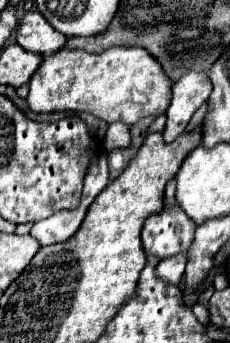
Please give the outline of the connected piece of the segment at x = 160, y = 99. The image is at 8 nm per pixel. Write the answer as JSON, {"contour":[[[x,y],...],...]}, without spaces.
{"contour":[[[111,47],[99,55],[81,51],[81,49],[57,51],[43,59],[41,67],[31,77],[29,87],[31,89],[27,95],[27,103],[35,113],[79,111],[79,113],[91,113],[97,119],[103,119],[107,123],[121,121],[125,125],[133,125],[147,115],[157,117],[165,113],[171,99],[171,81],[165,77],[161,65],[145,49],[139,49],[139,47]]]}

